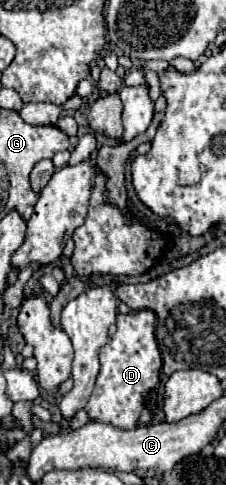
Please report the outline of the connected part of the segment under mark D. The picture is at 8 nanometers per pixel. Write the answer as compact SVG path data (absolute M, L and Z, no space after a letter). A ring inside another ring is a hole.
M149 309L117 315L117 333L99 353L101 371L85 407L93 421L111 423L121 429L137 427L145 399L159 383L161 353L155 339L155 321L157 317Z

